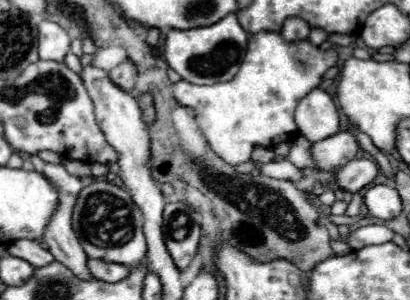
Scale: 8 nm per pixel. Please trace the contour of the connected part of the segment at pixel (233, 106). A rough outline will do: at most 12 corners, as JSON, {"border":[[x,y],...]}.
{"border":[[250,35],[230,81],[180,79],[212,151],[250,161],[296,139],[296,103],[334,49]]}

